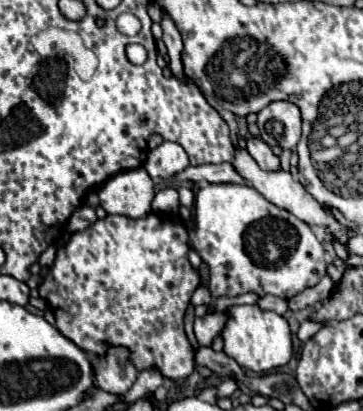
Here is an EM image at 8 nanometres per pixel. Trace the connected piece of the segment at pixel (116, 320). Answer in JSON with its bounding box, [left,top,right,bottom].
[39,212,199,386]

